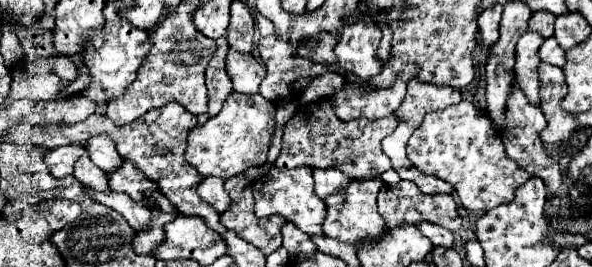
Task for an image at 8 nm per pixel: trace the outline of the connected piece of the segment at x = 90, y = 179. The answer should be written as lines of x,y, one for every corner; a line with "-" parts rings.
85,155
79,157
79,161
75,163
75,173
73,173
85,187
93,189
93,191
109,191
109,179
107,173
103,173
99,167
95,167
95,163

